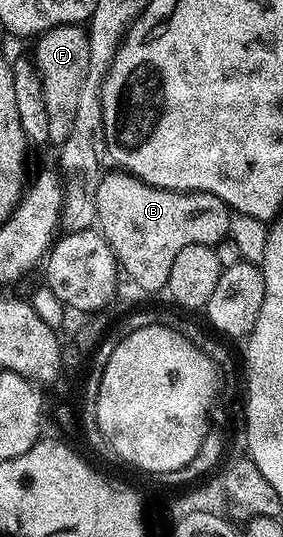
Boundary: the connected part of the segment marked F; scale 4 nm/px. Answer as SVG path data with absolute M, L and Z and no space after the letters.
M64 23L60 27L45 31L35 40L35 43L34 62L40 70L40 80L46 97L46 114L50 128L48 143L63 145L66 137L70 137L74 117L78 114L78 100L82 94L82 85L86 85L86 73L90 61L88 32L83 26Z

